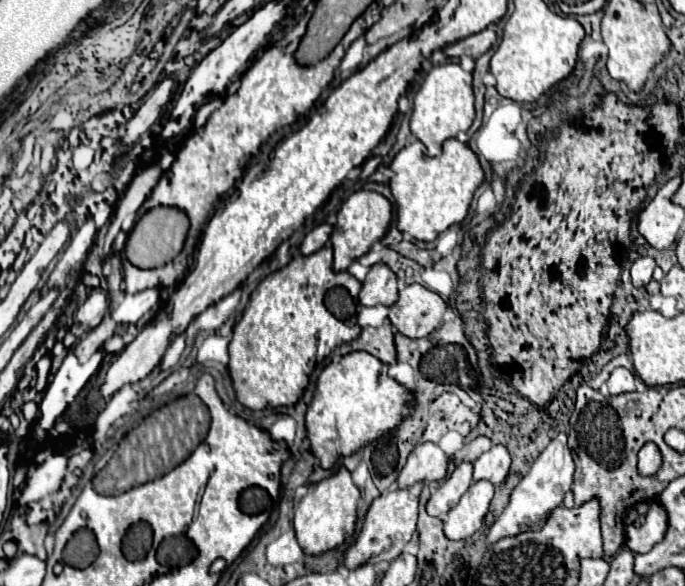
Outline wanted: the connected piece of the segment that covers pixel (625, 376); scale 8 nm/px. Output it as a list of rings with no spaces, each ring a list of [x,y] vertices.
[[[624,367],[614,369],[614,371],[610,373],[606,385],[608,385],[610,395],[620,395],[620,393],[628,393],[628,391],[634,391],[634,389],[636,389],[636,387],[634,387],[634,377],[632,377],[632,373],[630,373],[628,369],[624,369]]]

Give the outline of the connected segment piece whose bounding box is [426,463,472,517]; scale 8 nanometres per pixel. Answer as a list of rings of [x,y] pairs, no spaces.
[[[460,463],[454,473],[444,479],[444,483],[436,489],[436,493],[428,499],[426,511],[432,517],[444,517],[466,493],[466,489],[472,485],[472,465]]]

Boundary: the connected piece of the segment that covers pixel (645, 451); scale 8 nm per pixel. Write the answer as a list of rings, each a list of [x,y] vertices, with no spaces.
[[[646,443],[638,451],[638,473],[640,475],[654,475],[662,465],[662,455],[656,443]]]

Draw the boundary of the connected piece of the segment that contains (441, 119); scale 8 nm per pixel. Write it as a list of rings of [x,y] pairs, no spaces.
[[[444,63],[444,65],[436,65],[430,69],[428,77],[424,79],[422,87],[418,89],[418,93],[414,95],[414,109],[412,109],[412,117],[410,117],[410,131],[424,143],[426,147],[426,155],[440,155],[442,143],[446,139],[456,137],[460,131],[468,131],[470,125],[474,121],[474,93],[472,93],[472,73],[464,71],[458,63]]]

